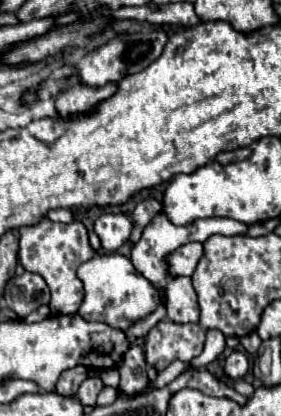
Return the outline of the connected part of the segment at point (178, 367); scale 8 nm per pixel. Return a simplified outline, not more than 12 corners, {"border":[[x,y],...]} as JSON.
{"border":[[173,360],[159,372],[155,386],[165,386],[175,380],[187,366]]}

